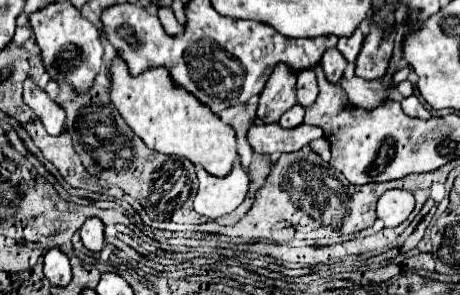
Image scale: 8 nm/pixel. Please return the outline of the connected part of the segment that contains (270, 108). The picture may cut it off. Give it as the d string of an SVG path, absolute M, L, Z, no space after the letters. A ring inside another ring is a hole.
M279 64L259 96L257 116L267 124L277 122L295 102L295 74L291 74L291 66Z

